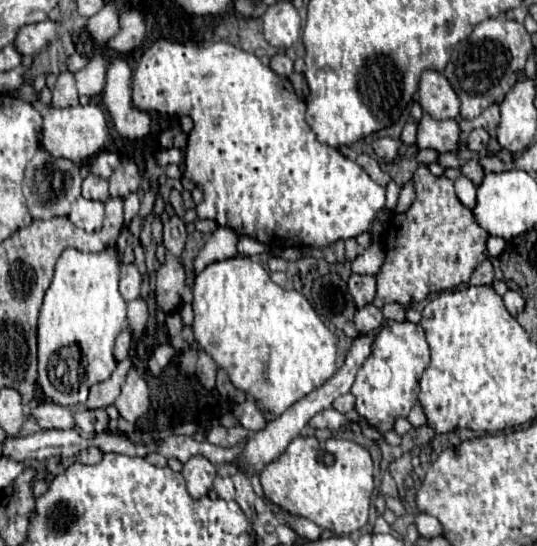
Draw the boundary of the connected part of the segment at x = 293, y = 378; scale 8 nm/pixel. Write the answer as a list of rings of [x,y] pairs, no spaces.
[[[231,257],[207,265],[193,283],[193,333],[199,347],[213,361],[227,369],[231,383],[253,395],[261,411],[281,415],[293,401],[323,385],[335,371],[335,335],[317,317],[307,299],[297,291],[287,291],[269,279],[269,273],[249,257]]]

